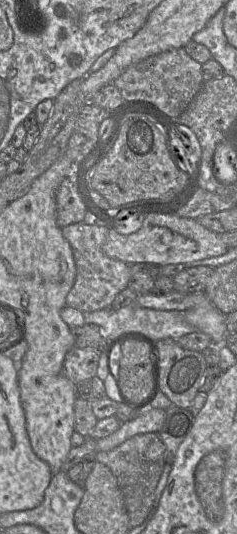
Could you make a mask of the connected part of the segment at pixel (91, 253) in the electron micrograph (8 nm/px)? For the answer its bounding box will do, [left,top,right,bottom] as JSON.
[62,222,130,313]

